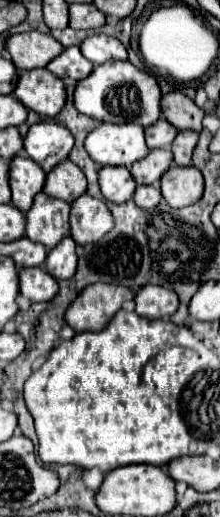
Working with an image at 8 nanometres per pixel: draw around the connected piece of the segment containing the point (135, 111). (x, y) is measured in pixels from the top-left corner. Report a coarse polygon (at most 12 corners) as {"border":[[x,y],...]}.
{"border":[[130,61],[94,67],[74,105],[104,123],[160,117],[162,91]]}

